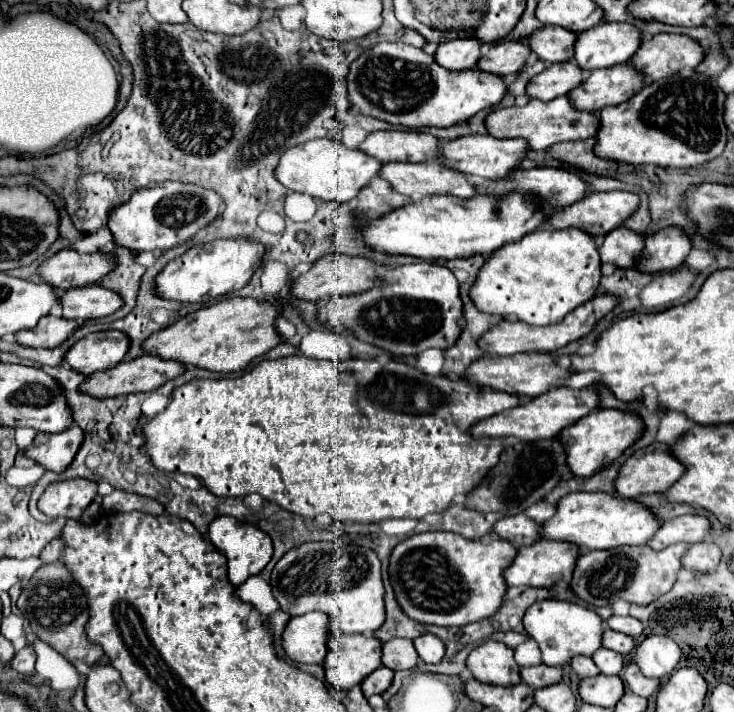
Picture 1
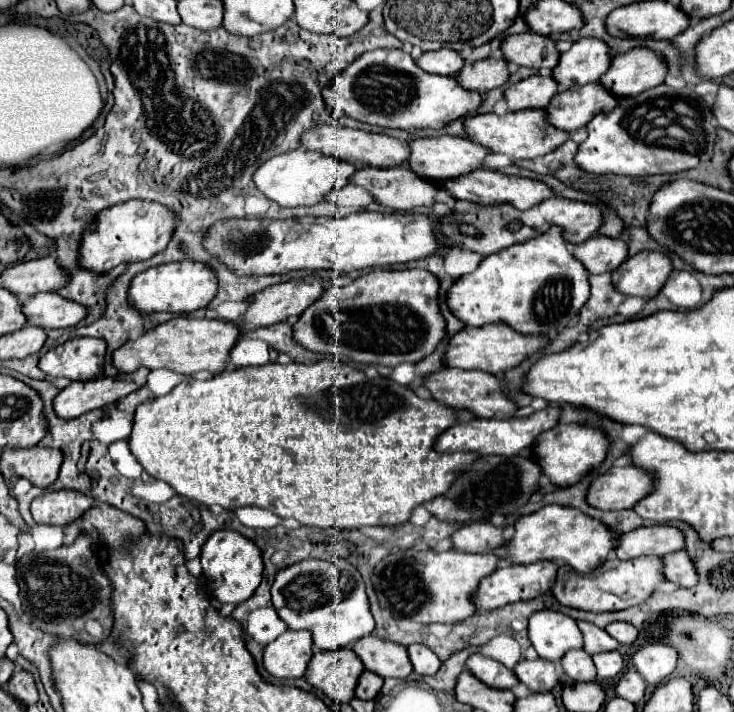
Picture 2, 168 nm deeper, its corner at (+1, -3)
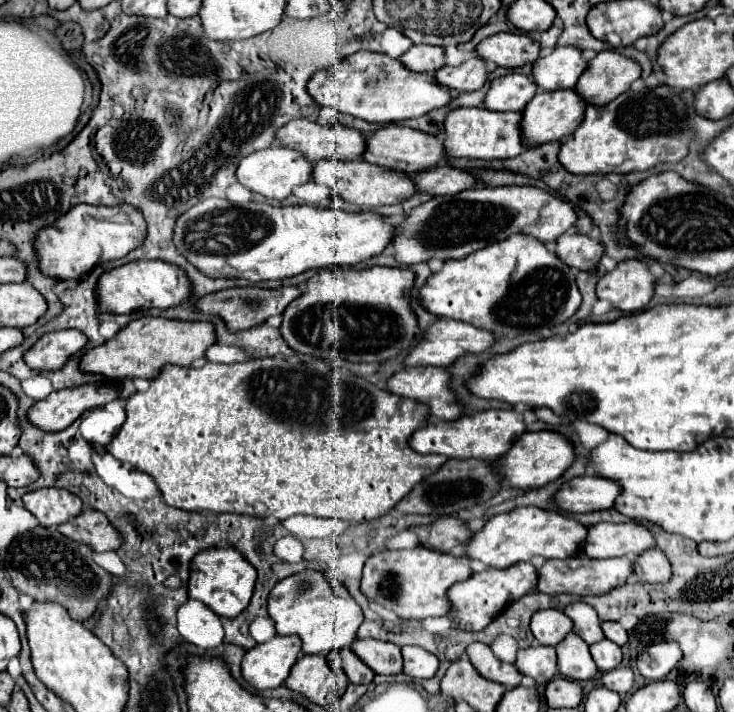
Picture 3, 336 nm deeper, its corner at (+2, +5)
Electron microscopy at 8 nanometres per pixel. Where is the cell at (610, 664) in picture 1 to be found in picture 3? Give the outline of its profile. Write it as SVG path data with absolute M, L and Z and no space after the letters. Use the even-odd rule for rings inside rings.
M602 639L594 645L590 645L590 653L598 665L600 671L612 671L622 661L622 651L618 645L614 645L610 639Z

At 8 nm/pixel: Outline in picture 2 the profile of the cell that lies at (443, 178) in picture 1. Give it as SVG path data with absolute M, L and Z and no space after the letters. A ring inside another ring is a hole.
M399 165L399 167L391 167L391 169L361 169L351 177L351 183L367 189L373 199L385 207L397 209L397 211L411 211L417 207L431 207L433 203L445 203L451 209L455 207L455 199L447 193L447 189L443 189L443 185L439 183L431 183L427 179L419 179L415 173L411 173L411 169L407 169L407 165Z

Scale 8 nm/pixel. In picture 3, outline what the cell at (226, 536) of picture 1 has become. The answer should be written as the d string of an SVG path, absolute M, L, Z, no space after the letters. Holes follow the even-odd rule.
M234 547L208 549L198 553L190 565L188 597L202 601L220 617L236 617L250 603L254 581L256 581L256 569L248 561L244 561L244 557Z

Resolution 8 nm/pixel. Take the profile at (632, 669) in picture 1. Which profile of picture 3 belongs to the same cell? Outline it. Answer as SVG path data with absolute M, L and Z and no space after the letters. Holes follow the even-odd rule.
M616 667L614 671L602 675L602 685L618 695L628 695L634 685L634 673L630 667Z

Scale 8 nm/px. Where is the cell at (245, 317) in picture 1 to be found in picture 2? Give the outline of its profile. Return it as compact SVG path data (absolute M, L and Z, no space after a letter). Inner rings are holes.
M175 317L143 333L139 339L127 341L113 353L113 363L121 373L133 373L139 367L147 367L151 371L165 367L183 375L193 375L197 371L209 371L215 375L223 373L229 367L231 349L237 345L237 339L239 327L231 321Z

